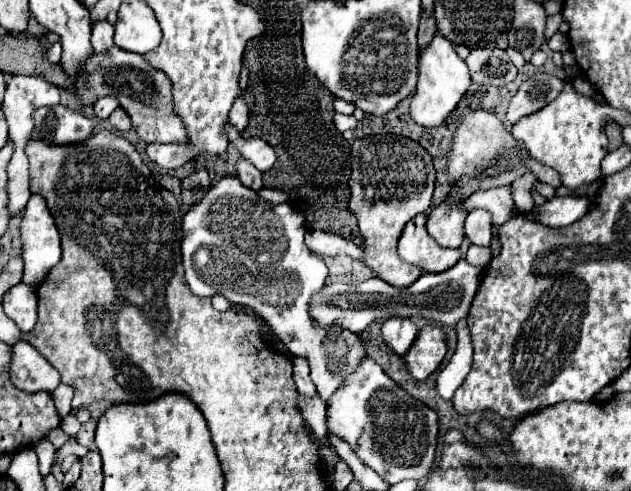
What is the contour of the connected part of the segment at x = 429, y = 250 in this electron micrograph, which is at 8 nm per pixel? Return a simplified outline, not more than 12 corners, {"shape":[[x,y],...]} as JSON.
{"shape":[[426,215],[402,231],[398,253],[426,273],[442,273],[460,249],[440,247],[426,231]]}

